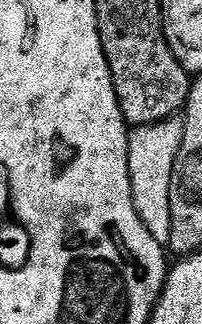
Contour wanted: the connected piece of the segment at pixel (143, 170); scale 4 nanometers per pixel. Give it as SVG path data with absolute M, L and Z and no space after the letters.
M180 116L145 126L133 126L128 131L128 167L134 208L138 208L142 224L150 228L150 236L165 244L170 240L170 180L174 160L182 148L183 135L184 119Z

